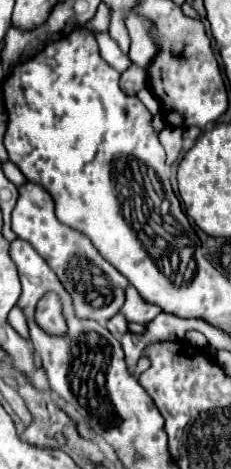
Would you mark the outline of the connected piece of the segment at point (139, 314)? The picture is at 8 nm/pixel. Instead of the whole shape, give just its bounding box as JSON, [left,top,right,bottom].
[122,286,161,325]

